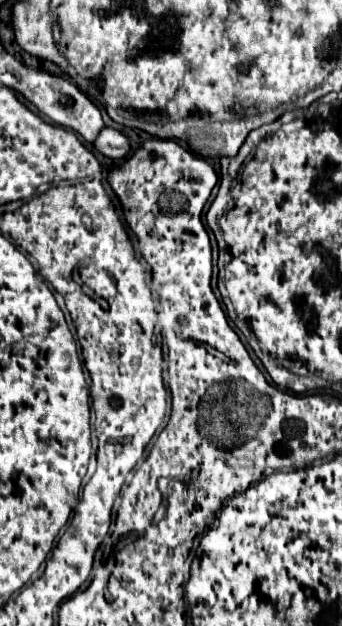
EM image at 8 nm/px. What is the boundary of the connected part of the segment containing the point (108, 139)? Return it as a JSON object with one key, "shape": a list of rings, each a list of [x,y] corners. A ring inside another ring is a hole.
{"shape":[[[104,126],[104,130],[100,130],[100,136],[96,136],[94,148],[108,158],[124,158],[130,146],[128,146],[128,138],[122,132]]]}

